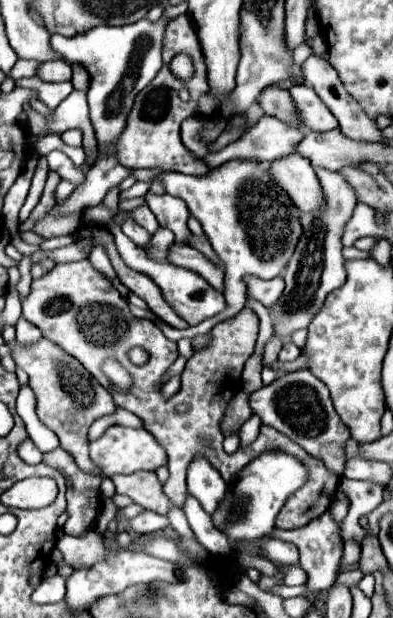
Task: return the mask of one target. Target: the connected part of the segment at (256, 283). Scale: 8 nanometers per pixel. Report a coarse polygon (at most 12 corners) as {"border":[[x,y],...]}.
{"border":[[247,278],[247,294],[263,306],[273,306],[283,278]]}

